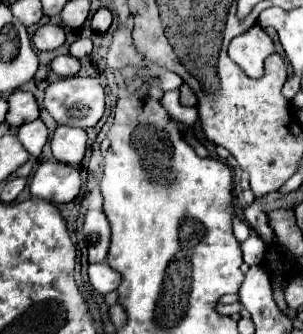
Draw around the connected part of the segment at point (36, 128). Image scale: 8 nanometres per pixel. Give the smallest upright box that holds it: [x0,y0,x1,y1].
[18,118,48,156]

